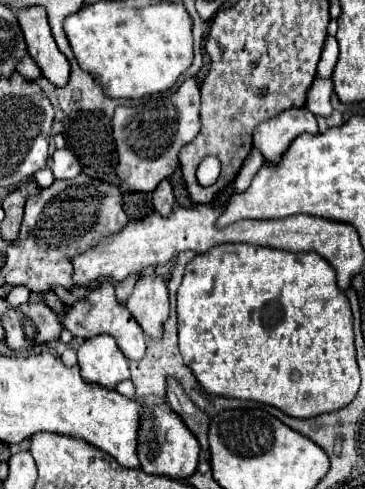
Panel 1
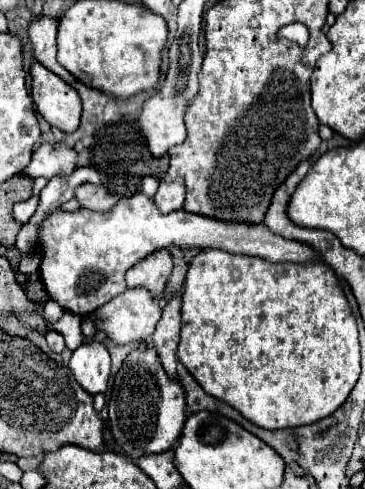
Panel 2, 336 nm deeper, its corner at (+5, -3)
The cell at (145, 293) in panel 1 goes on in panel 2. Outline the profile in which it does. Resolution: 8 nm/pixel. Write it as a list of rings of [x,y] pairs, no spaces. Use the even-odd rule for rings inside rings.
[[[157,249],[149,253],[145,259],[135,263],[135,267],[129,267],[125,279],[129,287],[147,287],[151,297],[157,297],[165,291],[165,285],[169,281],[173,269],[173,261],[167,249]]]

